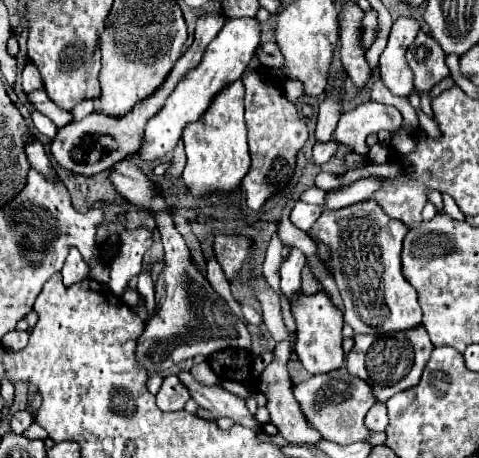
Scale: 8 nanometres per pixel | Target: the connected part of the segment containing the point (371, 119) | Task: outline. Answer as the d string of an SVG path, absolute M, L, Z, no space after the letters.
M369 100L341 114L337 130L333 132L333 140L349 146L353 152L367 156L370 150L366 144L367 136L379 130L395 132L399 130L401 120L403 120L401 112L395 106L387 106L387 104Z

